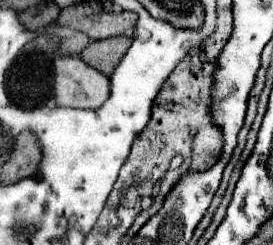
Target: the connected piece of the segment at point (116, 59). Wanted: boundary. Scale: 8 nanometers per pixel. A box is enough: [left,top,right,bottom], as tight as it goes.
[80,35,132,77]

